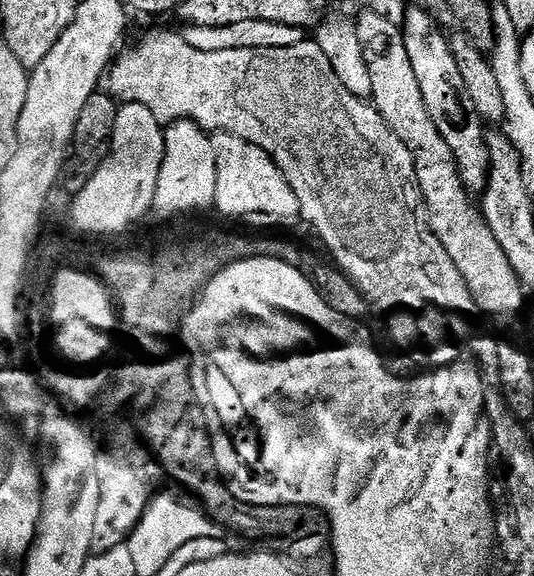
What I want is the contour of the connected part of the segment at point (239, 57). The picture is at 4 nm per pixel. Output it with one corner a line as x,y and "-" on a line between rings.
174,33
174,35
150,35
147,39
140,40
127,55
119,54
117,56
116,62
109,68
108,83
109,79
109,94
113,95
119,104
144,105
148,109
152,109
158,123
169,125
179,123
182,119
189,119
190,122
207,133
235,135
267,151
274,158
274,164
282,170
282,176
288,181
288,185
292,185
292,189
300,201
301,218
307,219
314,226
315,233
322,238
323,245
330,250
331,257
335,259
331,260
337,264
342,274
365,295
371,308
383,307
386,313
393,313
399,309
445,311
450,314
448,323
455,336
469,333
470,323
462,315
475,314
474,298
464,281
464,277
460,277
460,269
456,269
452,257
448,257
444,245
440,245
440,241
432,233
426,217
426,205
422,201
422,190
418,187
412,153
408,153
404,141
400,141
400,137
396,137
396,133
392,133
392,129
386,124
384,117
380,117
376,108
367,100
358,99
352,93
348,93
348,89
344,89
340,77
336,77
336,72
332,69
331,63
328,62
328,57
324,57
324,49
320,49
318,42
303,41
296,45
288,45
284,49
272,49
271,47
268,49
224,49
216,53
208,53
204,49
192,49
192,45
185,43
181,34
178,33

